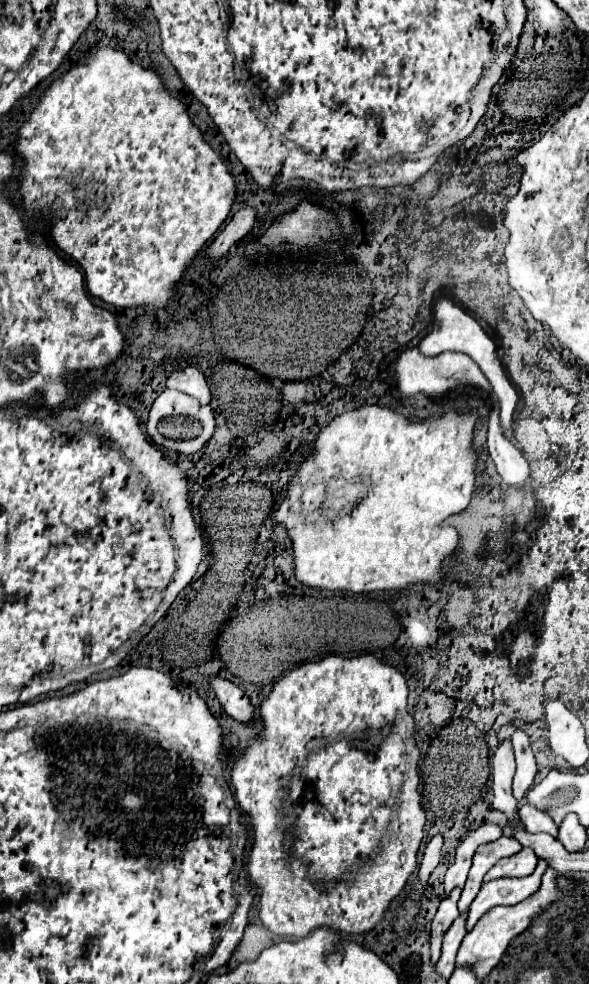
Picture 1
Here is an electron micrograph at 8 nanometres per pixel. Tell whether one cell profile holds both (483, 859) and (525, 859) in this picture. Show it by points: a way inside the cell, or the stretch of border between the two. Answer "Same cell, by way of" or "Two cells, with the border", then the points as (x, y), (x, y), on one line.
Two cells, with the border (483, 883), (483, 877), (490, 868), (493, 868), (502, 858), (517, 854), (523, 847)

